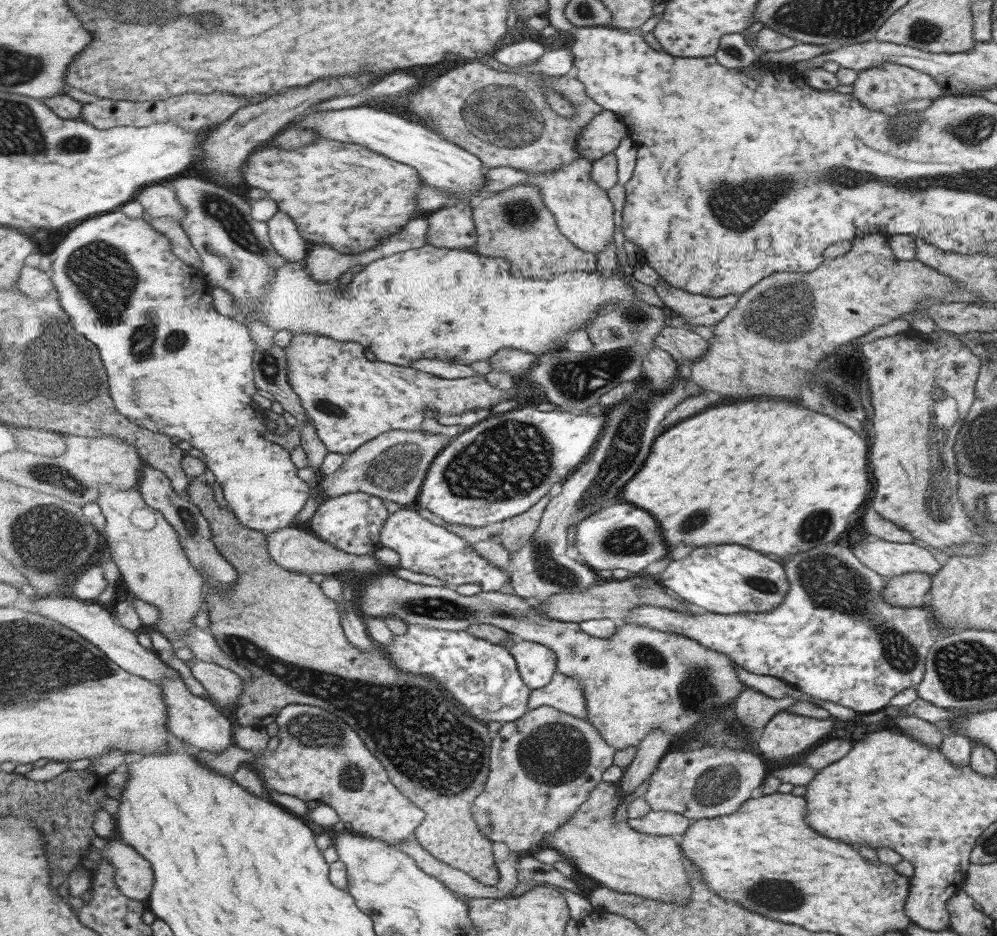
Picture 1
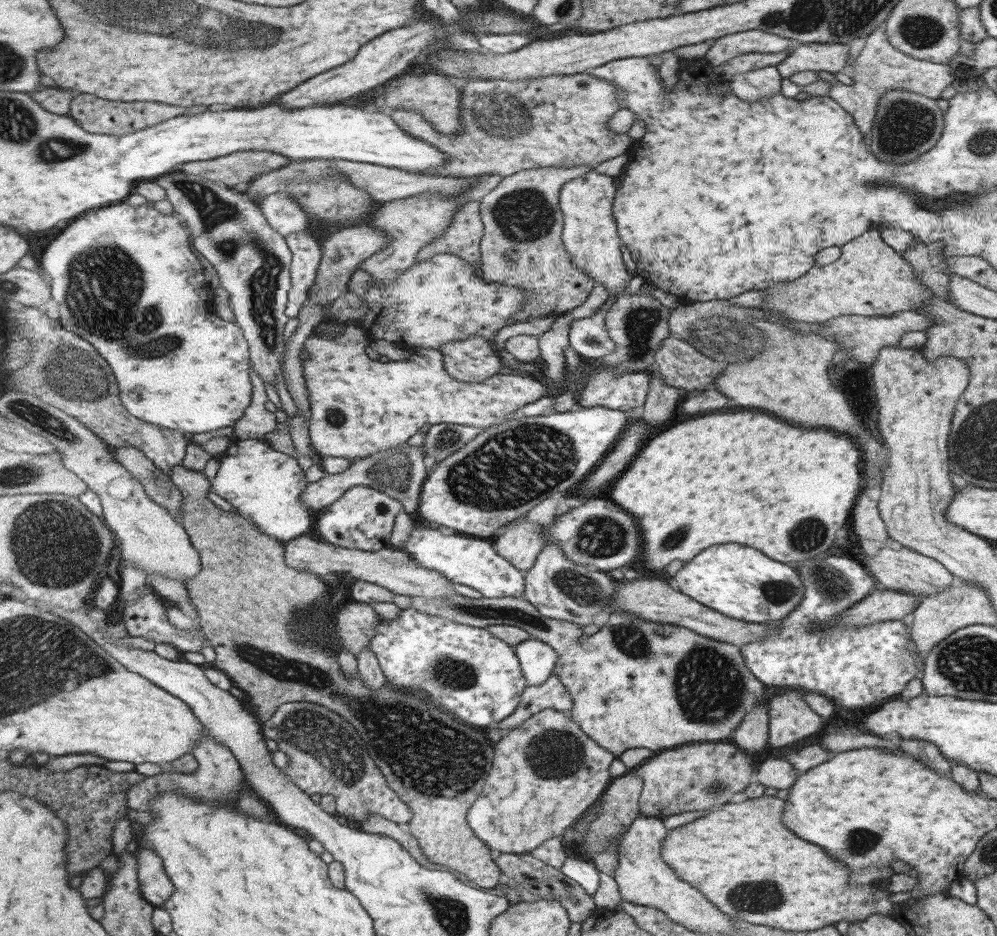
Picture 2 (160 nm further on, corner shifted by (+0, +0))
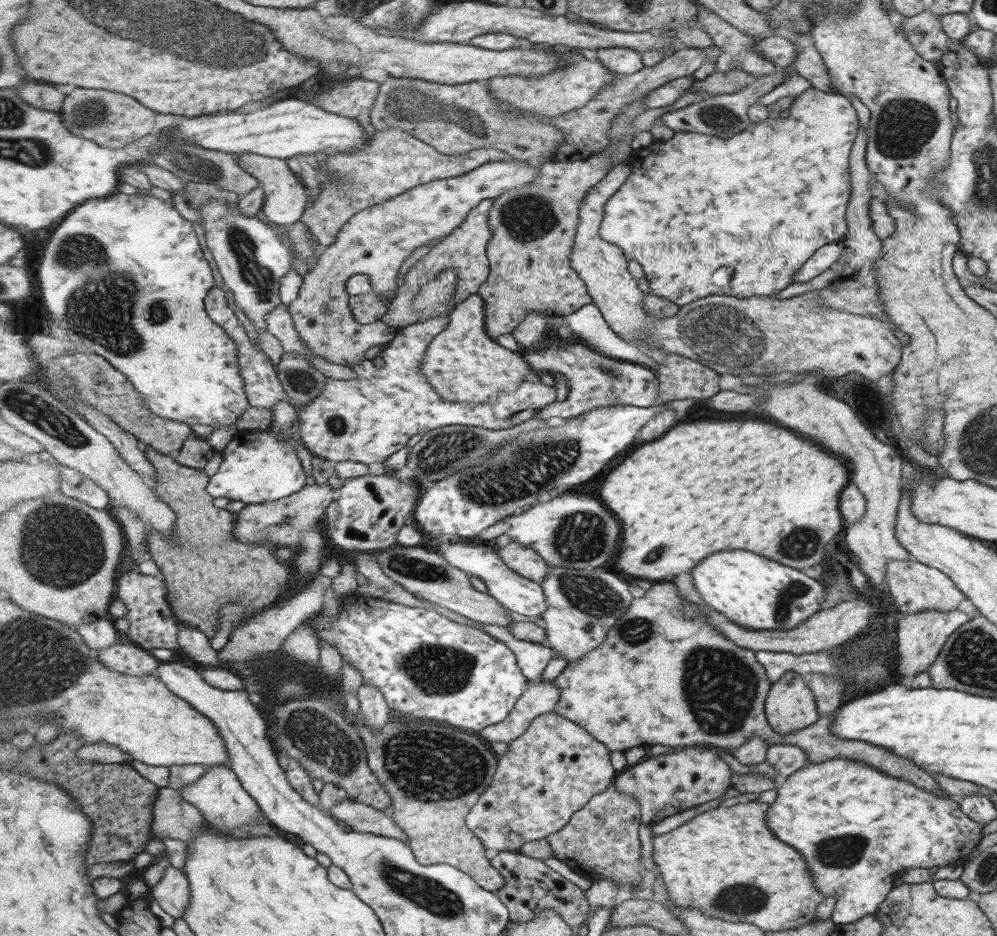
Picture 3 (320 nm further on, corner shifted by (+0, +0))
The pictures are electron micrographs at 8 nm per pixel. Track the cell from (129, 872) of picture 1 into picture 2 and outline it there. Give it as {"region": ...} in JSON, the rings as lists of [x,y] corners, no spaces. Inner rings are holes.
{"region":[[[140,847],[136,850],[139,859],[139,882],[143,897],[161,906],[176,891],[174,880],[166,871],[164,860],[151,848]]]}

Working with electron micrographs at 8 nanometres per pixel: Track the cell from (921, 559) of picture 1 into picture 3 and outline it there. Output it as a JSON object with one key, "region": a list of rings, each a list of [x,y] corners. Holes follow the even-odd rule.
{"region":[[[893,560],[885,562],[886,592],[893,598],[900,615],[915,614],[924,610],[955,610],[963,602],[964,594],[955,588],[951,580],[936,568],[910,560]]]}

